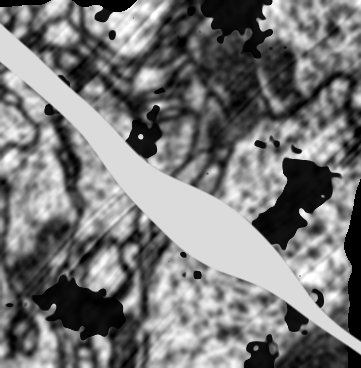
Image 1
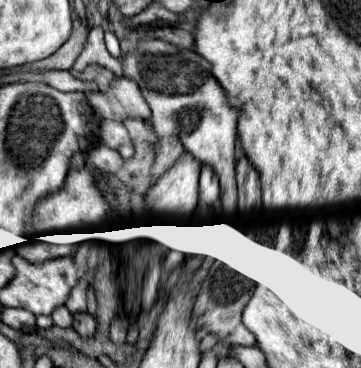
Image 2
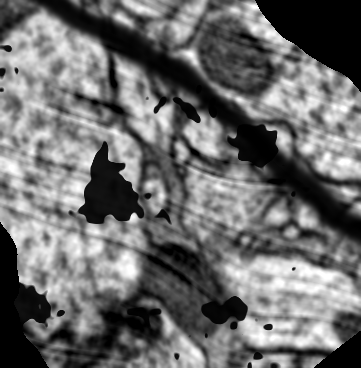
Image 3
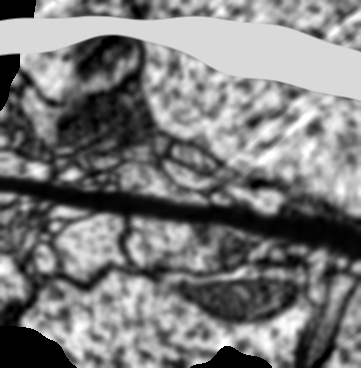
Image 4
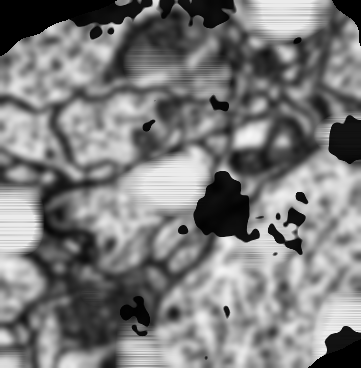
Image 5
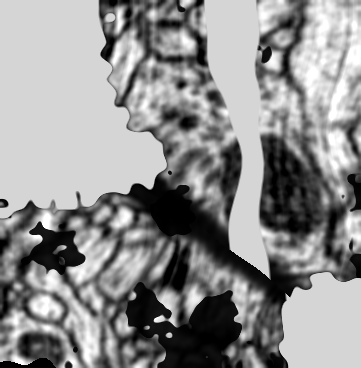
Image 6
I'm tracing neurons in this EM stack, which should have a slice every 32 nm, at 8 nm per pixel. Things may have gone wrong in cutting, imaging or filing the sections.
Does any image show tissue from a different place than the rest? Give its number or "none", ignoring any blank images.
6

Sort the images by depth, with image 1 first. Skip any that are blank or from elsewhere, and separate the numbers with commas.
1, 4, 5, 2, 3

